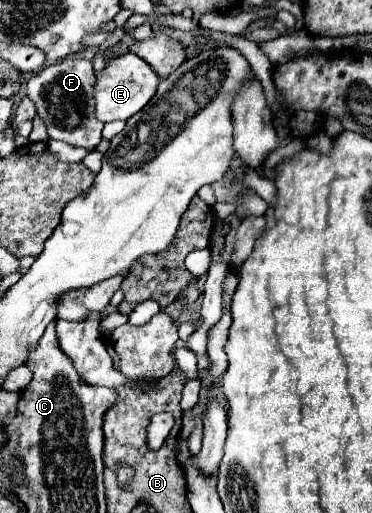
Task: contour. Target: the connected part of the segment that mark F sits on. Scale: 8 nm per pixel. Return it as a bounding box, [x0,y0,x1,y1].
[28,58,104,150]

